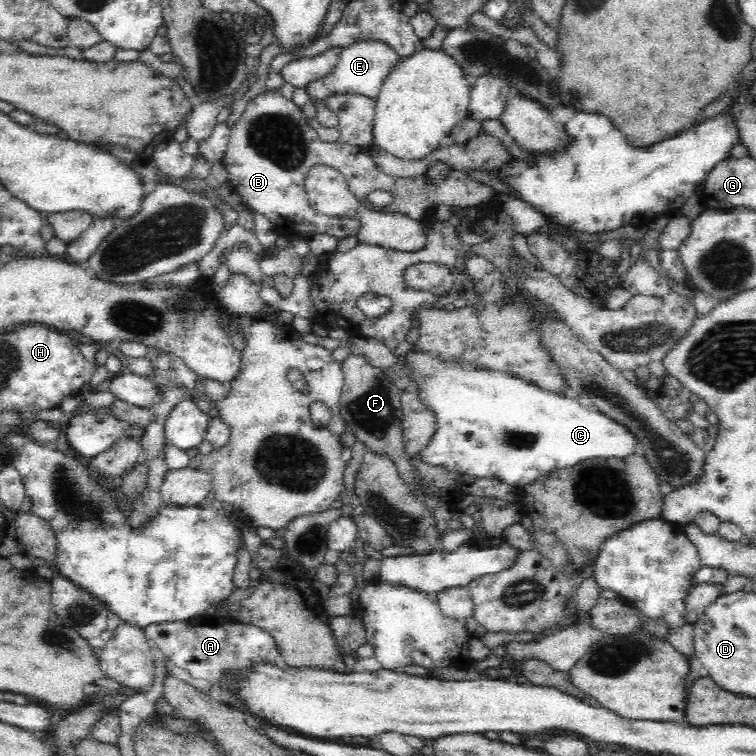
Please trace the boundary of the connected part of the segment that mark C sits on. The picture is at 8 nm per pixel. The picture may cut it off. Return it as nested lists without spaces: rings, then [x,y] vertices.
[[[410,353],[409,370],[417,378],[426,405],[437,414],[436,432],[417,454],[416,460],[422,464],[444,467],[470,477],[499,478],[518,488],[544,480],[556,470],[569,469],[586,460],[626,460],[638,453],[639,439],[626,425],[611,419],[600,409],[583,407],[574,395],[540,390],[538,386],[526,384],[520,378],[503,372],[441,362],[432,354]]]

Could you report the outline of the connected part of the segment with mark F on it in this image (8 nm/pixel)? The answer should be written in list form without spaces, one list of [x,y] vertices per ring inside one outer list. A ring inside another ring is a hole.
[[[349,354],[342,362],[342,370],[344,373],[344,384],[342,392],[339,396],[339,409],[342,418],[346,421],[347,430],[351,430],[352,434],[358,441],[364,443],[370,452],[380,451],[386,453],[394,463],[396,463],[398,472],[400,472],[402,480],[408,484],[413,481],[413,468],[411,468],[410,459],[406,458],[403,444],[400,421],[402,418],[402,403],[399,397],[400,389],[396,387],[394,381],[386,374],[386,371],[378,366],[372,366],[364,354]]]

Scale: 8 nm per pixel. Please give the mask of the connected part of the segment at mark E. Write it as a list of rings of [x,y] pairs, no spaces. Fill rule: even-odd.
[[[376,38],[359,39],[350,46],[338,50],[338,64],[332,67],[330,74],[324,74],[320,78],[312,79],[306,84],[305,90],[310,100],[322,100],[334,92],[351,92],[351,94],[362,94],[370,98],[378,97],[382,80],[386,78],[389,68],[398,62],[399,55],[382,40]]]

